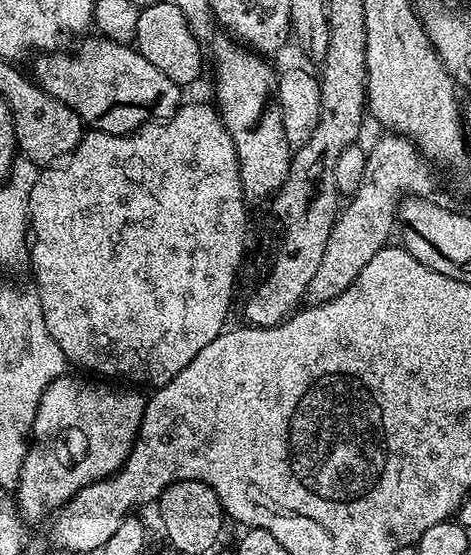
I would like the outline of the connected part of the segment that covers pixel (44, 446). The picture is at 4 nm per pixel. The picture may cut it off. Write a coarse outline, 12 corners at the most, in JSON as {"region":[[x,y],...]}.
{"region":[[48,384],[16,483],[27,523],[117,474],[143,395]]}

